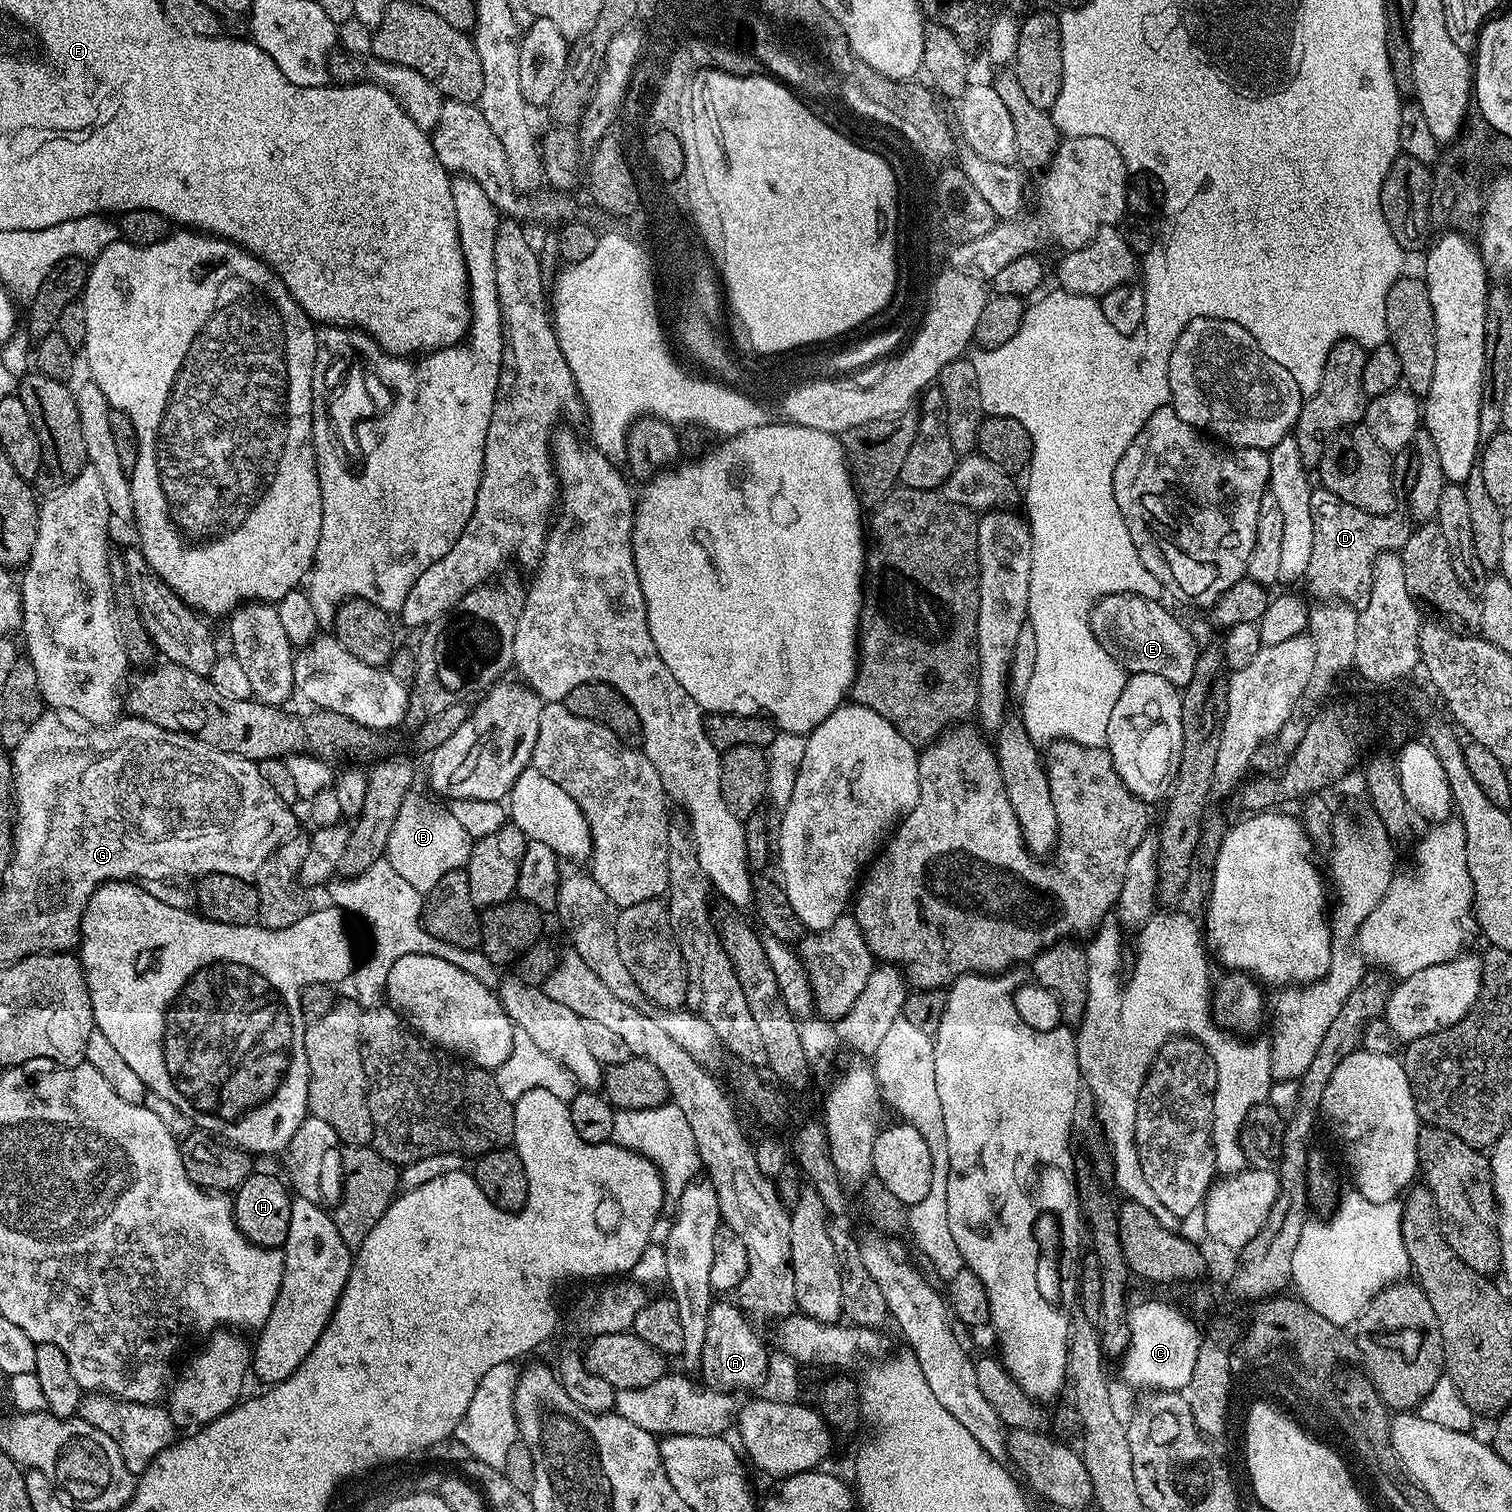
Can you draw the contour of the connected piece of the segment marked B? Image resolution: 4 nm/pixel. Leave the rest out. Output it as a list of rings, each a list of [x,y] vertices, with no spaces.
[[[415,794],[405,797],[390,830],[386,859],[398,874],[406,878],[422,894],[427,894],[446,874],[461,871],[467,865],[474,841],[466,834],[466,826],[454,818],[451,811],[430,808]]]

